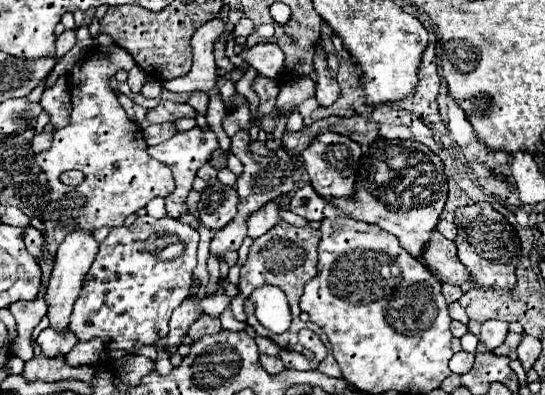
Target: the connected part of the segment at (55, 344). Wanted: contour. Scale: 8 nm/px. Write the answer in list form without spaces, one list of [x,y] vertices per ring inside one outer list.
[[[47,327],[39,333],[37,337],[39,345],[41,345],[41,351],[47,355],[47,357],[55,357],[55,353],[69,353],[69,349],[79,341],[77,337],[73,337],[73,333],[69,331],[69,327],[65,331],[57,331],[53,327]]]

